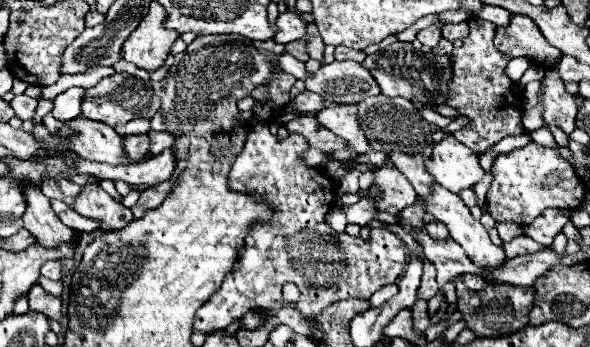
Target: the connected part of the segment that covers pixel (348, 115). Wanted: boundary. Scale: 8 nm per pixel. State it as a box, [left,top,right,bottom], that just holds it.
[317,104,371,154]

